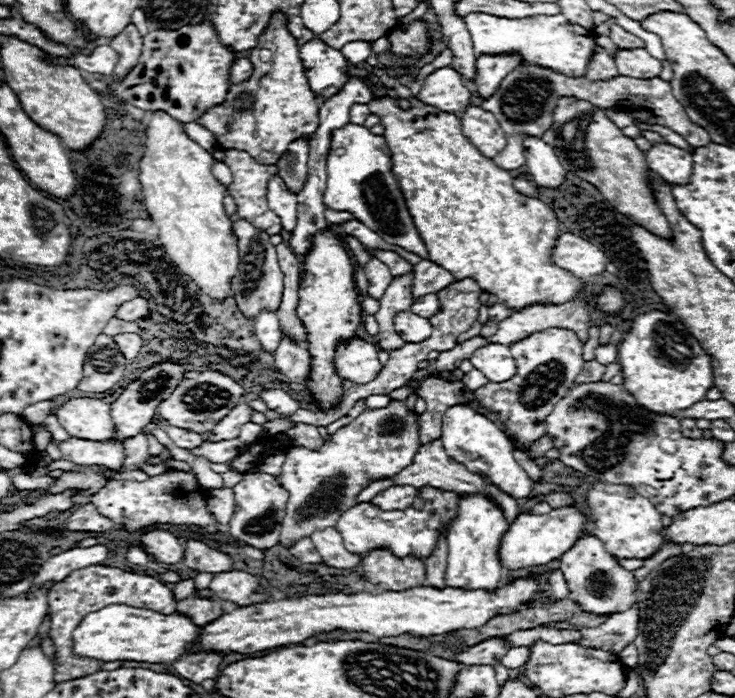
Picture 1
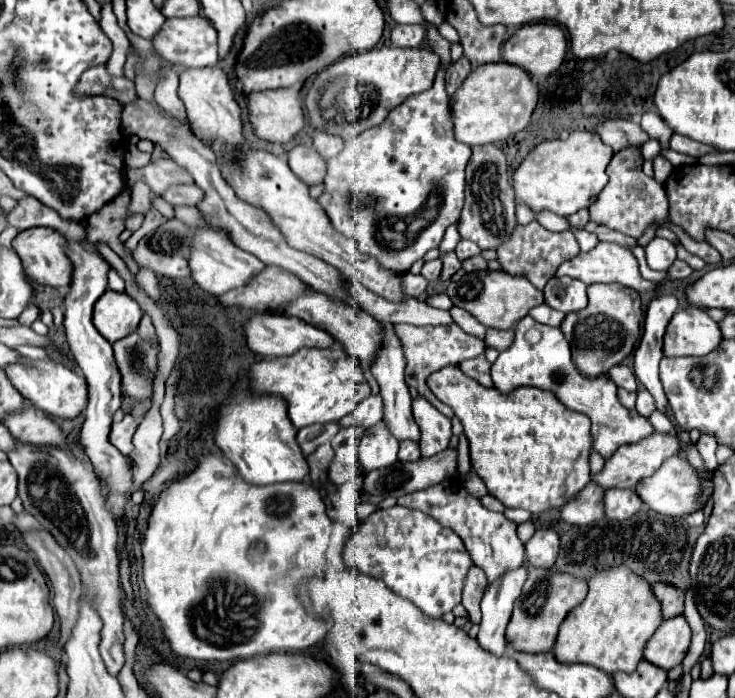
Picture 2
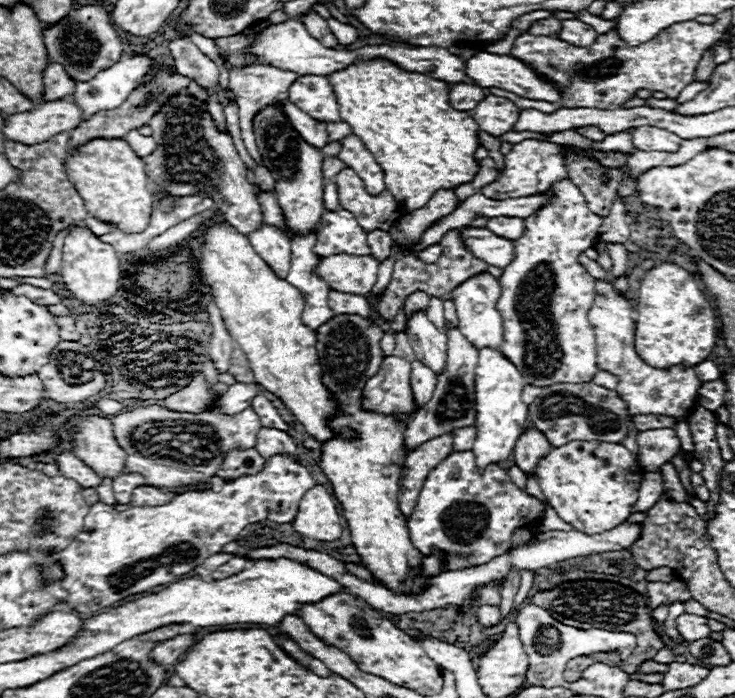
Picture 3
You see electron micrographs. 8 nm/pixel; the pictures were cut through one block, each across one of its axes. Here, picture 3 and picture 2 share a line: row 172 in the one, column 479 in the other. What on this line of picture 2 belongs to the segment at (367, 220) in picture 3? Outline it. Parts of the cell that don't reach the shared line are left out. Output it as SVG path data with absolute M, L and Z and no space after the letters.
M396 324L395 333L401 341L404 354L406 354L406 384L414 386L420 396L424 396L436 410L440 410L444 416L450 418L450 408L442 406L438 398L434 398L434 394L428 390L426 386L426 378L432 372L442 370L444 366L458 366L464 360L476 358L480 354L484 354L486 344L484 340L466 334L460 326L450 324L450 326L415 326L411 324Z

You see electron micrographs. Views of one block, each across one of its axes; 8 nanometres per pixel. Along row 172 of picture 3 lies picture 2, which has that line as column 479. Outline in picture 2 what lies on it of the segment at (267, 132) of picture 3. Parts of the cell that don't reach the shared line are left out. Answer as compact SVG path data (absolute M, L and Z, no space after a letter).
M488 270L488 274L470 272L462 276L460 282L450 282L446 292L452 304L470 312L486 328L498 328L498 330L508 330L516 326L516 322L522 320L534 306L542 304L538 288L534 288L524 276L516 278L510 276L508 272L492 272L492 270Z

